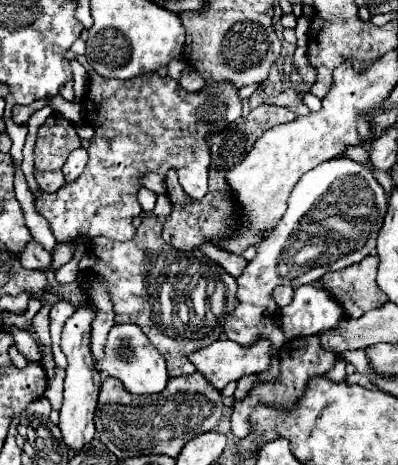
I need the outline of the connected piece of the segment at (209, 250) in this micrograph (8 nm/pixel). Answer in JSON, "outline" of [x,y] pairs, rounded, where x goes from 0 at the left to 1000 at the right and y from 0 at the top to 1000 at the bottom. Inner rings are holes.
{"outline":[[[513,527],[503,540],[508,540],[518,553],[528,553],[533,561],[543,561],[548,570],[558,570],[583,596],[598,596],[603,583],[613,583],[618,570],[623,570],[623,561],[618,561],[613,553],[598,553],[598,548],[578,544],[578,540],[568,540],[568,535],[543,531],[543,527]]]}

